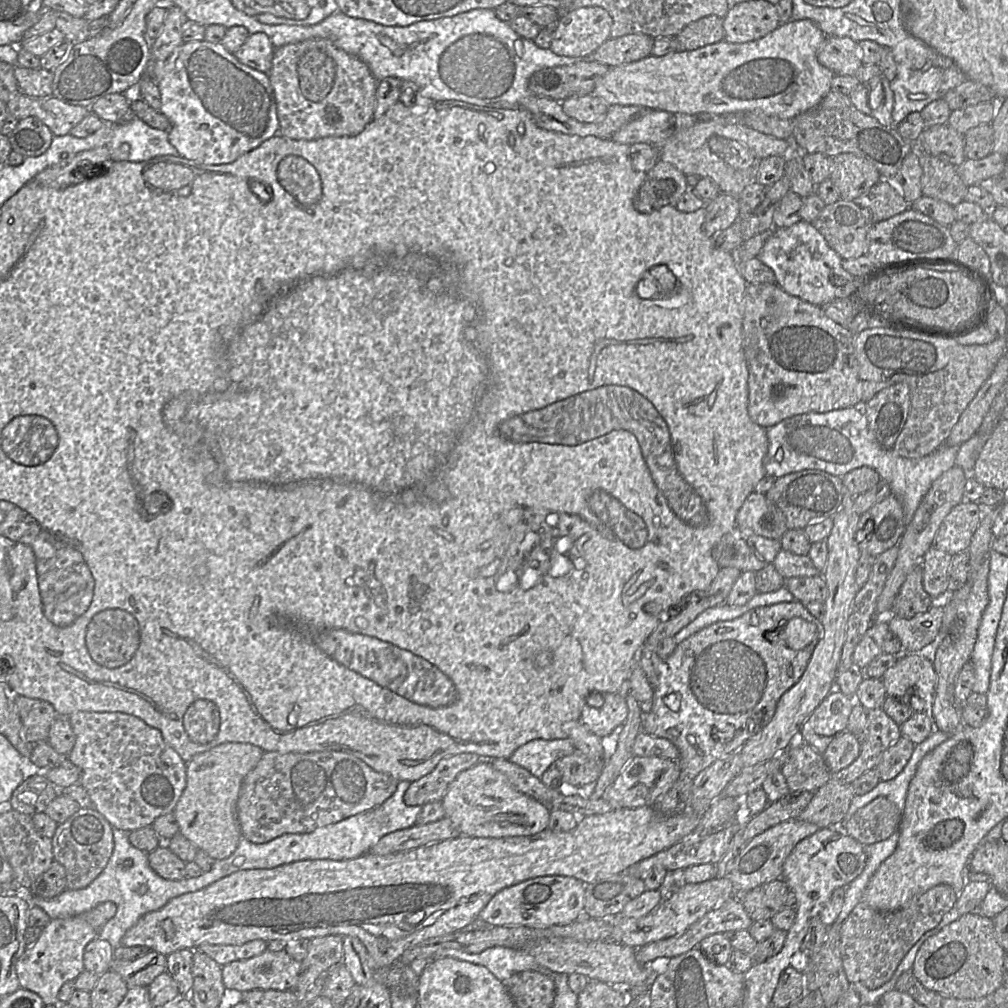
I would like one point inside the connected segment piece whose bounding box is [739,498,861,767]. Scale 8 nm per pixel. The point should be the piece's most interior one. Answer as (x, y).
(797, 704)

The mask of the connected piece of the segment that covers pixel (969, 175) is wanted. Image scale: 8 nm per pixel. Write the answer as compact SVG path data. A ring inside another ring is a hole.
M990 153L982 159L966 159L962 164L956 166L956 169L961 180L969 187L979 184L982 180L1002 175L1005 164L1006 157Z

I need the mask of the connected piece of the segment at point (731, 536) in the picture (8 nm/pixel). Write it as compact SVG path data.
M736 526L716 544L713 557L720 569L734 567L742 572L756 572L772 564L781 549L779 540Z

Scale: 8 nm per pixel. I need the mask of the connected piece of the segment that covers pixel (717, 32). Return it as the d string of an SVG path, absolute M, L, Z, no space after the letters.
M715 15L691 22L678 34L680 51L695 50L724 40L723 18Z

